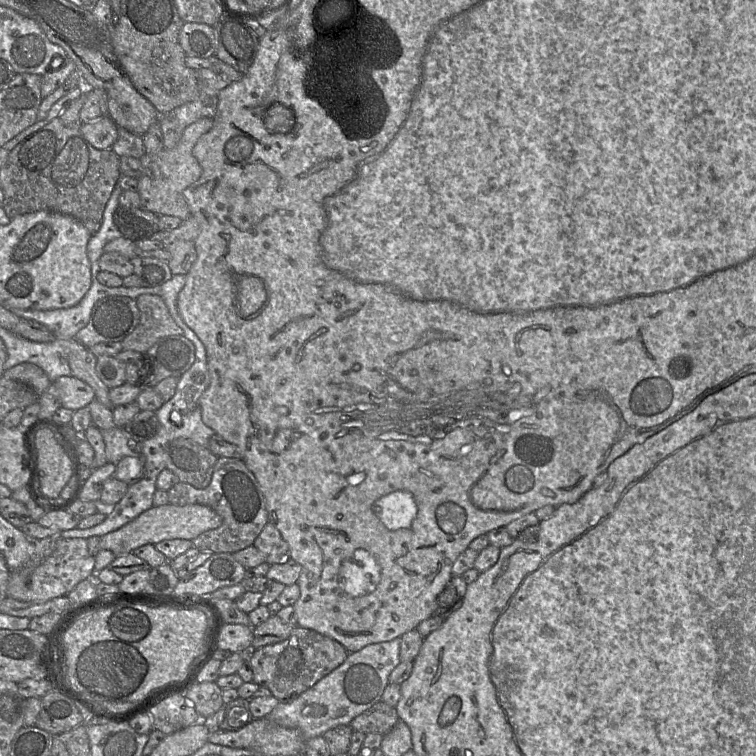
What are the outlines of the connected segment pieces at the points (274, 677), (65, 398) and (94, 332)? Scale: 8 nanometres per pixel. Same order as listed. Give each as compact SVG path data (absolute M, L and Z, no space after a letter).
M295 626L284 641L251 649L249 660L253 670L253 682L267 688L279 701L289 701L340 666L348 654L336 640L314 630Z
M61 376L54 381L59 391L61 406L70 410L87 407L95 393L90 385L74 376Z
M108 296L93 307L88 324L75 339L89 348L97 343L122 342L137 327L140 311L136 300L124 296Z

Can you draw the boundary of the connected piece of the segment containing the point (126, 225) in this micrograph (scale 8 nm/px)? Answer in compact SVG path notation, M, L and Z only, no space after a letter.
M118 206L114 213L114 223L123 237L137 241L149 239L160 231L158 215L137 207Z

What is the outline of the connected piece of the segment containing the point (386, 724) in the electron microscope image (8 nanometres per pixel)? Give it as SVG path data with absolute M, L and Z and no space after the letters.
M379 701L355 717L350 726L353 731L359 731L364 734L377 733L385 735L398 722L399 717L396 708Z

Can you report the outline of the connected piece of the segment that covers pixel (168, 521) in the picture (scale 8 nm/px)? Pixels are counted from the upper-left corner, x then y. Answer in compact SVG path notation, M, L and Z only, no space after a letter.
M170 503L153 506L142 512L135 519L121 528L109 532L100 538L99 549L110 550L115 557L132 553L133 550L147 544L159 543L165 540L184 539L193 540L205 531L218 528L222 524L222 517L212 508L201 504L187 504L183 506Z

